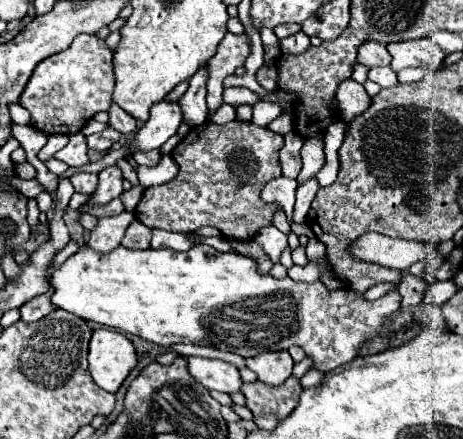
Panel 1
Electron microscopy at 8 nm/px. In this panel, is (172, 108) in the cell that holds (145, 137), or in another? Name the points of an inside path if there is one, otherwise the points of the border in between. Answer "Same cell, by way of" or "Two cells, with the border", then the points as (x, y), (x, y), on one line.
Same cell, by way of (158, 122)

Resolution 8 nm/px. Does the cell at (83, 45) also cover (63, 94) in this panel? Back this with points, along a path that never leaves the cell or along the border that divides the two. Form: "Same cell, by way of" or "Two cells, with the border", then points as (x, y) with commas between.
Same cell, by way of (66, 63)

